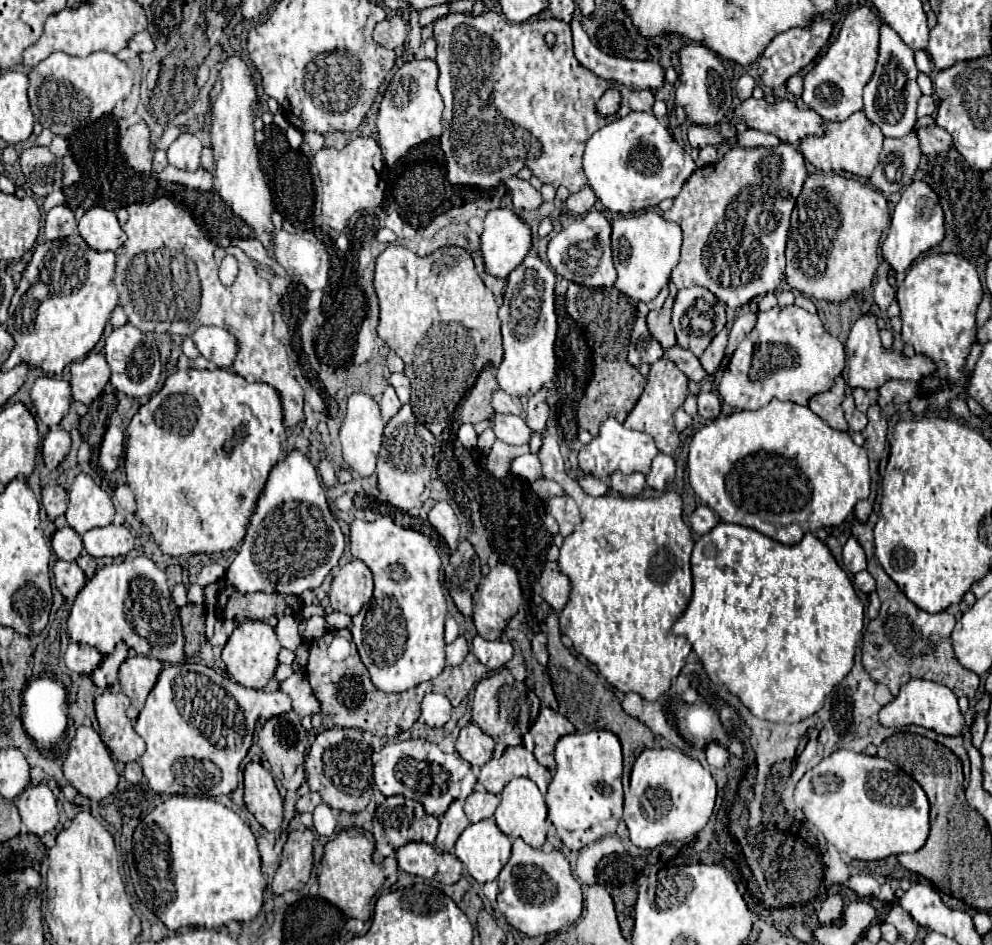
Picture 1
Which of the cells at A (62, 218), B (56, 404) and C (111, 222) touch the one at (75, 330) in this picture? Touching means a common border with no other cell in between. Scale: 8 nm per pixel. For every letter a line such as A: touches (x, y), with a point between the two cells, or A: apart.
A: touches (61, 238)
B: touches (51, 376)
C: touches (93, 248)

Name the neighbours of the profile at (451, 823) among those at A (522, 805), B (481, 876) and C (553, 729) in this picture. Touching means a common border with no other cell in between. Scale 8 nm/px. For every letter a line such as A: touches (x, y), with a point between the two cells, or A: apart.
A: apart
B: touches (459, 836)
C: apart

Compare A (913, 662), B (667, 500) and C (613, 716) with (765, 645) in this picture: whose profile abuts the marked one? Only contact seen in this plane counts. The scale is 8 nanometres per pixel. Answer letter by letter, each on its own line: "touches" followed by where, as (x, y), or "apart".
A: touches (863, 632)
B: touches (688, 601)
C: apart

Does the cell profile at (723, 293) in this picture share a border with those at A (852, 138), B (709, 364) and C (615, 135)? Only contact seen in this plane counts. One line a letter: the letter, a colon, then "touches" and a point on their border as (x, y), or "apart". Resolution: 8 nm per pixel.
A: touches (800, 154)
B: apart
C: touches (684, 183)

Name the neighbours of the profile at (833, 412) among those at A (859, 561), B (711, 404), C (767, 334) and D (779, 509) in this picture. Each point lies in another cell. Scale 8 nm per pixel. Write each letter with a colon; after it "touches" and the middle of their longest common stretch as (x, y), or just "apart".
A: apart
B: apart
C: touches (827, 390)
D: touches (826, 422)

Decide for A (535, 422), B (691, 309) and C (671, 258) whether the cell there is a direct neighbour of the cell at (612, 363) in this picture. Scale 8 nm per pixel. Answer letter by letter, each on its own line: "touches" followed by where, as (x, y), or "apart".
A: apart
B: apart
C: touches (625, 294)

